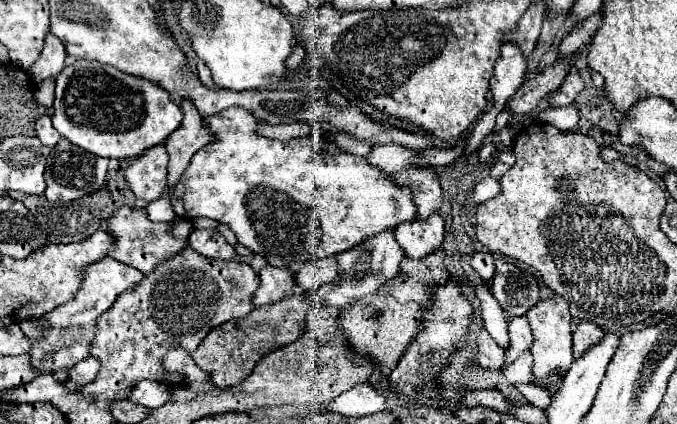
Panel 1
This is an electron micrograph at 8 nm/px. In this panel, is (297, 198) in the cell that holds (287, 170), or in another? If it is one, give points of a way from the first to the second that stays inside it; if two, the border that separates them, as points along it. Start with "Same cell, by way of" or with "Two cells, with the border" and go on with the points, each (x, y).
Same cell, by way of (288, 185)

